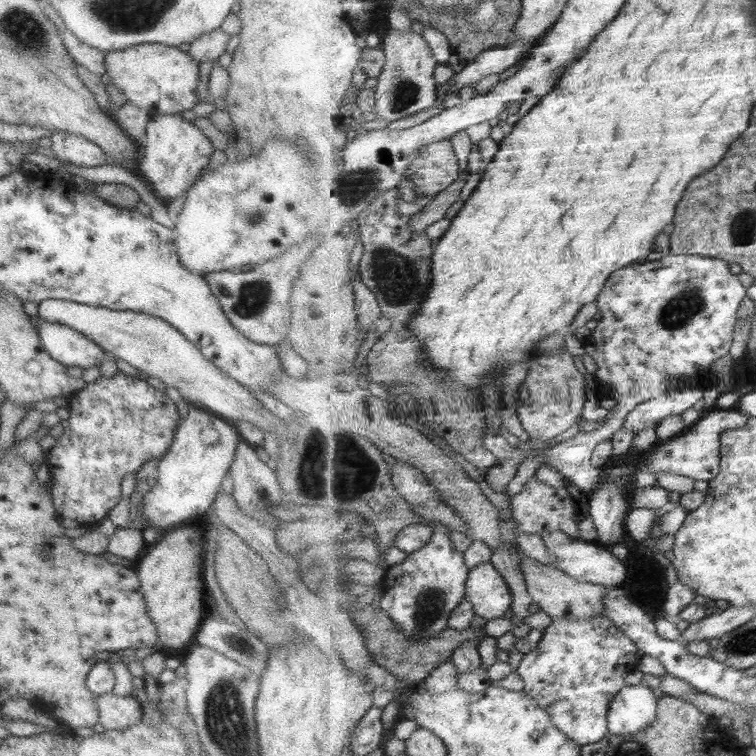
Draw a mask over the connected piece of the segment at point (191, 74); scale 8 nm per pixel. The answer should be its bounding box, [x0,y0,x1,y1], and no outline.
[104,44,199,116]

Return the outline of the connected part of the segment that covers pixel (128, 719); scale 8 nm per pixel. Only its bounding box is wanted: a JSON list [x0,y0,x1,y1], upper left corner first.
[95,694,142,730]

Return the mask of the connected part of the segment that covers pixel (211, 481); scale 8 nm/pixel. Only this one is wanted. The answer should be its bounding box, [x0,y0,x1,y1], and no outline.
[140,405,241,531]

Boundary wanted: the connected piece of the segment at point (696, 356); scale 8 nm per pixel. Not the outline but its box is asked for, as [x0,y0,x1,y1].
[537,252,748,495]

